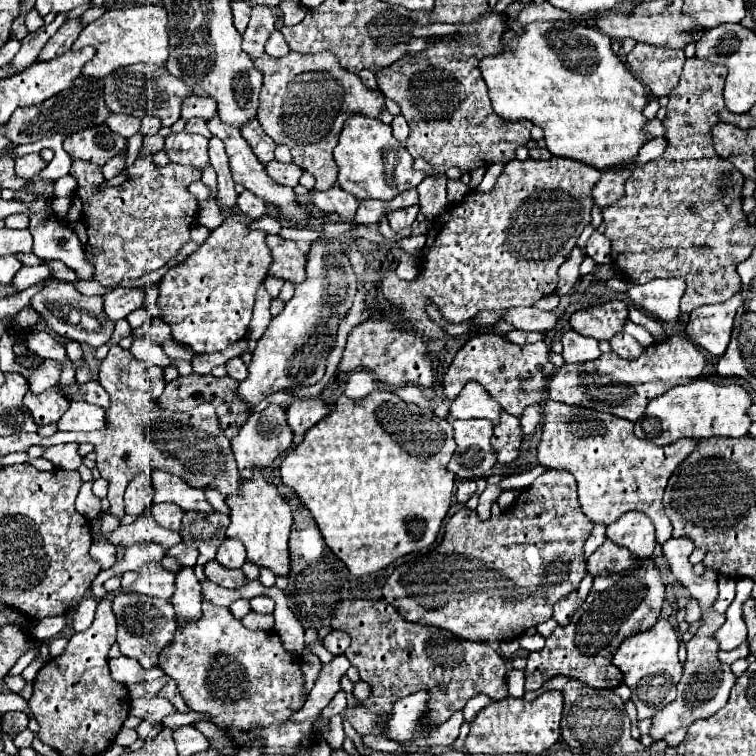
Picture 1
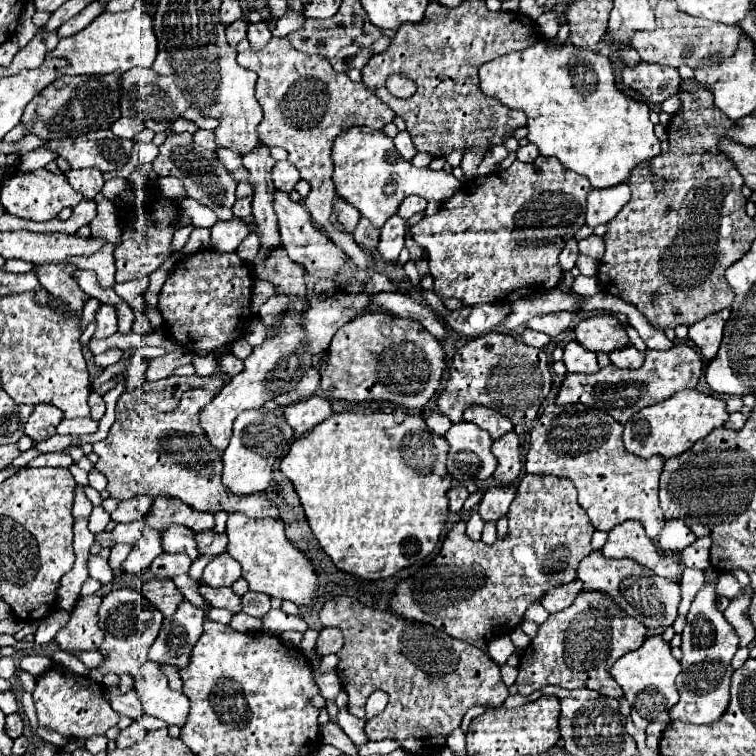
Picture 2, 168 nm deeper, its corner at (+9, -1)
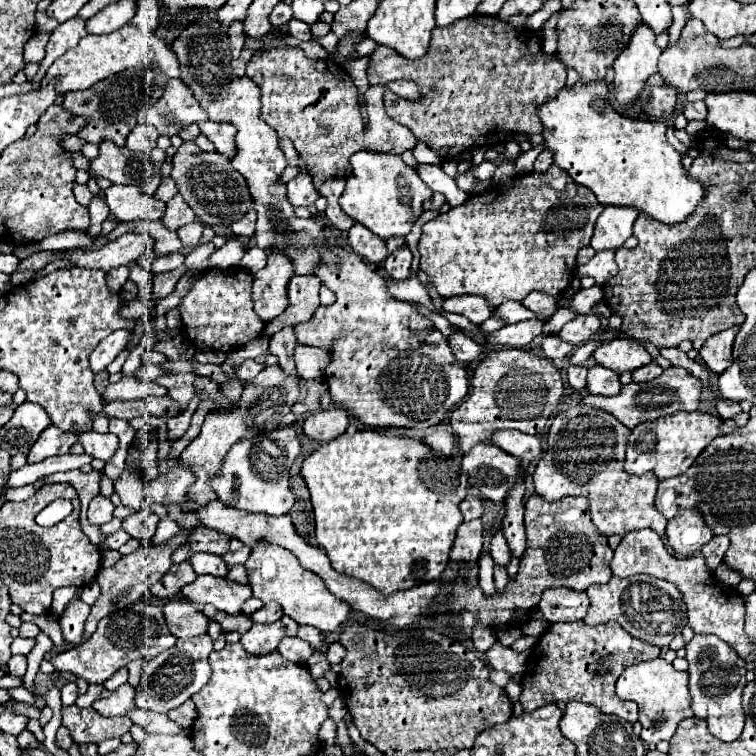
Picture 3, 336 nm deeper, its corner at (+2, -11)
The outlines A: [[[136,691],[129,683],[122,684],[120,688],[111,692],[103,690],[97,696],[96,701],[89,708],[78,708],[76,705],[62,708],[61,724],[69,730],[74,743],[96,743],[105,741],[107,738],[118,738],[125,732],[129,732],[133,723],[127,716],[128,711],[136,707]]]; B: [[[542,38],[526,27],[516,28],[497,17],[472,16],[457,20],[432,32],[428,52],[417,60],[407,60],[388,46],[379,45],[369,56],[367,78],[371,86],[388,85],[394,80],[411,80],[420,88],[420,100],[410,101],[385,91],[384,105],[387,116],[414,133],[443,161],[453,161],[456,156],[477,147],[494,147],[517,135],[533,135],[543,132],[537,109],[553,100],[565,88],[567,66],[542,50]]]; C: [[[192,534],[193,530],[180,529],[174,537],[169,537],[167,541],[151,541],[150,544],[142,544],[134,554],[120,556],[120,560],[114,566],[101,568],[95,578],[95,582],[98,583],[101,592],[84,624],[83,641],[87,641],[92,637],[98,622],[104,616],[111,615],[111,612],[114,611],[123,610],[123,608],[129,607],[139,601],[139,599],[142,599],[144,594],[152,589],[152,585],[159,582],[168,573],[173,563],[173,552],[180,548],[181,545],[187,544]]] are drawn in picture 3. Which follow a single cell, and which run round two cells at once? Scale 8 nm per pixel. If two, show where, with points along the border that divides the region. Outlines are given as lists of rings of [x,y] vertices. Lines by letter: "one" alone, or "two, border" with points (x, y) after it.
A: two, border (91, 707), (105, 716), (126, 715)
B: one
C: one

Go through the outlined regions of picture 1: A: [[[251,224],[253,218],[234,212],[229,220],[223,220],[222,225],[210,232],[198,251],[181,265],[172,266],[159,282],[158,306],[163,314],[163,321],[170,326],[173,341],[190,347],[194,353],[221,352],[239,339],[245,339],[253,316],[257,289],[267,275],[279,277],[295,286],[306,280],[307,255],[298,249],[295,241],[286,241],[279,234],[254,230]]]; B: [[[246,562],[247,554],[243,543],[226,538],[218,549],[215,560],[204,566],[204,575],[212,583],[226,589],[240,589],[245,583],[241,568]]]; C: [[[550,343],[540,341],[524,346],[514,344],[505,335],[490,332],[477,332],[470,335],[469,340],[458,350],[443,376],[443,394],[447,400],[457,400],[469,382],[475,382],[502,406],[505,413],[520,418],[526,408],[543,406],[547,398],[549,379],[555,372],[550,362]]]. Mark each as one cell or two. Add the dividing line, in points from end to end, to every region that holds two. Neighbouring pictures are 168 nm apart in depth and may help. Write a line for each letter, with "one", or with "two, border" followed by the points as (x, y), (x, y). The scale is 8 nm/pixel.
A: two, border (266, 234), (264, 241), (270, 255), (270, 264), (266, 268), (267, 274)
B: two, border (214, 560), (223, 567), (240, 569)
C: one

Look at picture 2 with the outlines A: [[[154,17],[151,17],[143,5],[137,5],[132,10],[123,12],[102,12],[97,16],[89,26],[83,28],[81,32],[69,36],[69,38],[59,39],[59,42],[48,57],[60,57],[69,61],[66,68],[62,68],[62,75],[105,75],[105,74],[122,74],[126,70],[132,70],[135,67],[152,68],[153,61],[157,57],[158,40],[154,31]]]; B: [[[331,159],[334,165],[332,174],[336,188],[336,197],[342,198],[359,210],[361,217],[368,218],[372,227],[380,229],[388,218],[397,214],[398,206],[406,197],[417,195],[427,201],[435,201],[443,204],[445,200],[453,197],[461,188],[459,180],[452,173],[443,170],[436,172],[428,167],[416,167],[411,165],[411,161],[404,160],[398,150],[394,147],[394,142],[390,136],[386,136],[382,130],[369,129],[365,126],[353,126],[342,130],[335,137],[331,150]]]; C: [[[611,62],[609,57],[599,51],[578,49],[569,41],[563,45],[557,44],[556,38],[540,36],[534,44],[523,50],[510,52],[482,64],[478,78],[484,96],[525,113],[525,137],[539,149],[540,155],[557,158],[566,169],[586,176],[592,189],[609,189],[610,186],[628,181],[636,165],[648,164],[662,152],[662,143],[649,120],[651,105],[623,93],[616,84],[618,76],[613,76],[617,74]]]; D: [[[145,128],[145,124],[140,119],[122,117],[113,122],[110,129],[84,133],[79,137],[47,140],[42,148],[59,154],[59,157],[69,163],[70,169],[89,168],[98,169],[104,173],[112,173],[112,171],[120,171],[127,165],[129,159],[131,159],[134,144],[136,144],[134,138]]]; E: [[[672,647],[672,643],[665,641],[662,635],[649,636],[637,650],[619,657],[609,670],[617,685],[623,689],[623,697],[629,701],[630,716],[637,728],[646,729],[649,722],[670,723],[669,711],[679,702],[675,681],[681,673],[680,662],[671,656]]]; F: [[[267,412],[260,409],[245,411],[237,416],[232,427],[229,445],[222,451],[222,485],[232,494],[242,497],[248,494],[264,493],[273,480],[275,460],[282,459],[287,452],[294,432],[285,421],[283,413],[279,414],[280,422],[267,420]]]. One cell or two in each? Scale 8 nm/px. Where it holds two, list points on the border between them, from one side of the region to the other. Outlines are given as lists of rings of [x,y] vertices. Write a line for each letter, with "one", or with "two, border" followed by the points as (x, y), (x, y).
A: one
B: one
C: one
D: two, border (110, 128), (110, 131), (119, 137), (133, 139)
E: one
F: one

